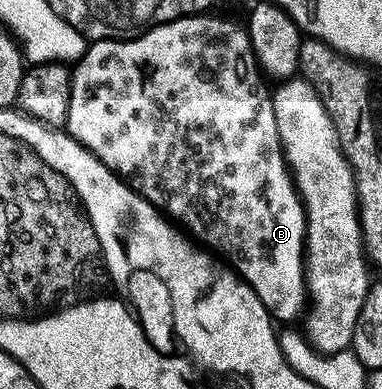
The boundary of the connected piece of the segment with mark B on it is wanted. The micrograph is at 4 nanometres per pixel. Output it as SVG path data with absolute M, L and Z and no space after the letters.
M215 16L179 18L175 22L166 23L156 30L148 30L146 34L133 38L95 42L74 67L71 75L71 103L65 130L93 156L97 156L101 164L105 164L113 173L118 174L135 193L141 195L146 202L152 202L168 219L178 223L196 243L202 244L208 251L218 255L230 269L253 288L253 292L257 292L257 296L263 301L276 323L295 324L298 318L300 321L304 317L309 306L306 260L307 207L299 197L299 188L295 185L287 157L283 155L283 141L277 126L273 90L272 87L267 87L268 79L259 69L259 61L250 34L242 25L238 26L227 18L211 17Z

